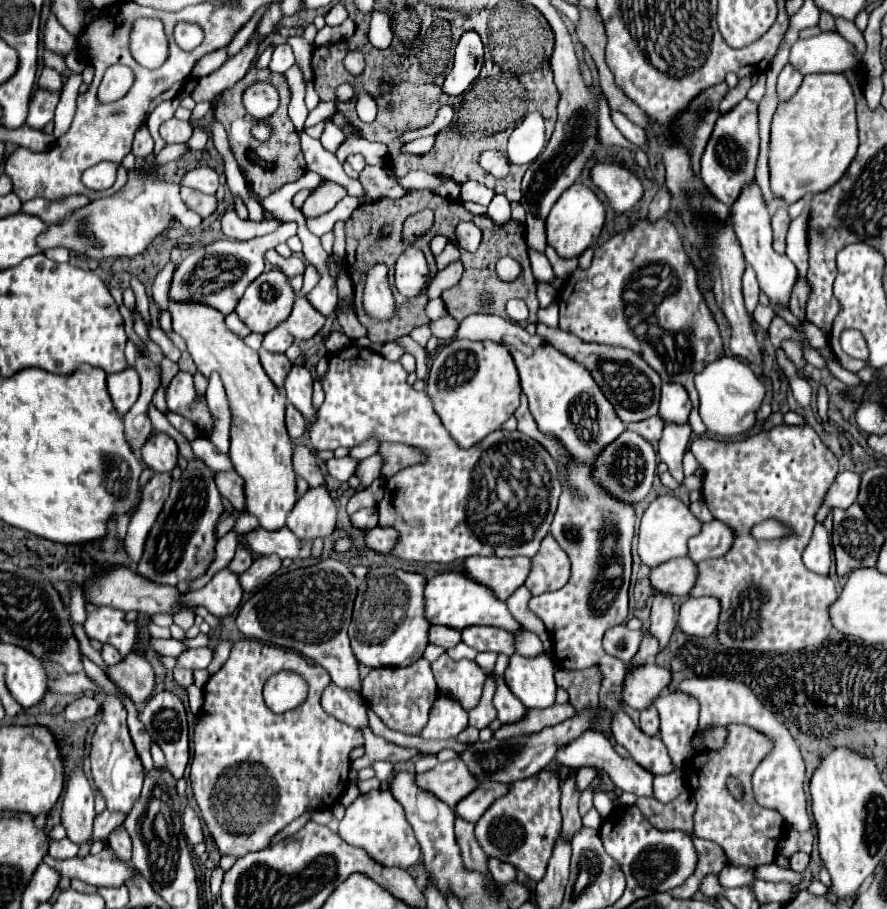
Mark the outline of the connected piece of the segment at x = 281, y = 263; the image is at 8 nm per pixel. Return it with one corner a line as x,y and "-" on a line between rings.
267,250
265,252
265,260
269,260
273,266
277,266
279,270
283,270
289,278
293,278
295,274
301,274
305,270
305,262
299,256
289,256
283,258
281,254
277,254
275,250

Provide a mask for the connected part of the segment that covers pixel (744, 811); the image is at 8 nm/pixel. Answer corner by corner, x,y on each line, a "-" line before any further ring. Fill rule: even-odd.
731,724
727,727
728,737
721,750
705,750
693,756
691,770
689,762
683,768
687,776
689,792
697,802
695,810
695,834
705,840
717,842
729,864
757,868
763,864
771,864
777,858
779,844
785,836
785,822
777,810
767,810
755,802
751,779
759,762
771,754
773,742
746,725
-
733,776
743,786
743,796
737,800
727,790
727,778

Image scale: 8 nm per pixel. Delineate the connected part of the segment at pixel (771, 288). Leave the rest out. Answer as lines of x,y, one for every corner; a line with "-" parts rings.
755,180
741,190
737,202
731,206
729,220
731,220
731,226
733,226
739,242
741,242
747,264
757,272
759,288
769,296
771,304
785,304
787,306
789,294
793,290
793,282
797,282
797,268
793,266
793,262
787,256
777,254
771,246
771,240
773,240
771,212
769,212
769,206
765,204
761,188

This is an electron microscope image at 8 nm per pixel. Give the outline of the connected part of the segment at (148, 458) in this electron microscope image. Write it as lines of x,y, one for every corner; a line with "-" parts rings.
163,432
151,434
141,448
141,458
153,472
171,472
177,464
177,454
175,440

